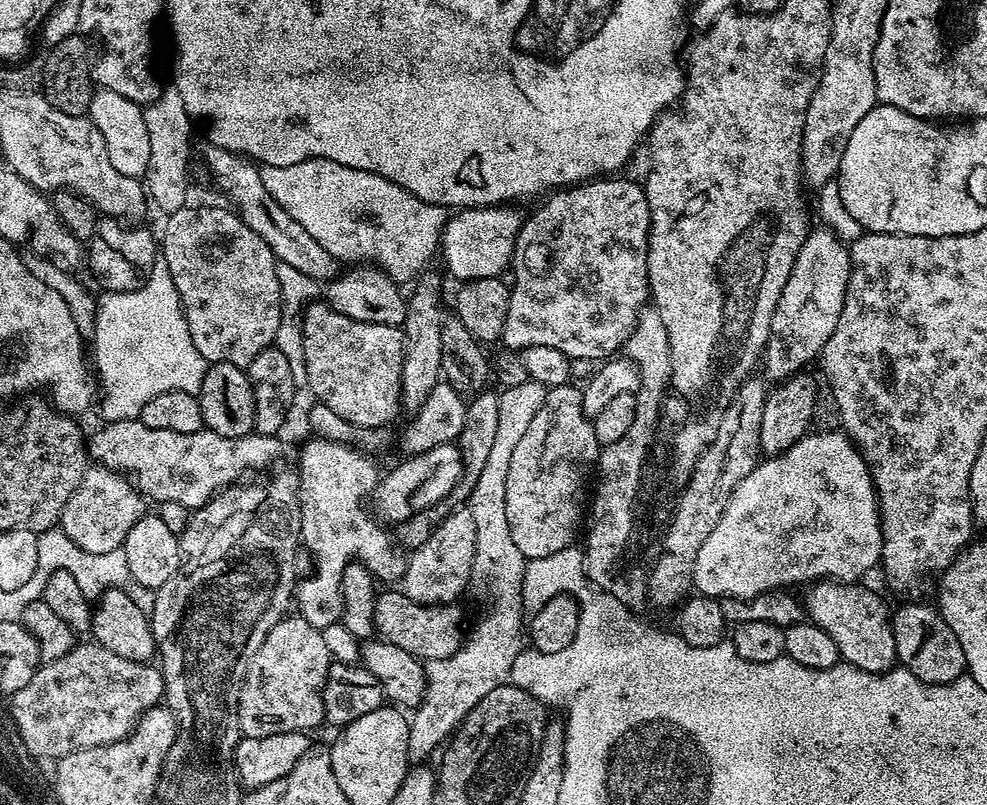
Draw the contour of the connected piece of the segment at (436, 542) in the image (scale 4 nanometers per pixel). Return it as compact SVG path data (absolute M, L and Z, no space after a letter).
M452 510L443 517L436 529L422 542L422 546L415 549L407 557L404 565L404 578L402 581L402 591L404 595L418 604L455 604L461 598L464 587L472 580L472 563L474 562L474 550L476 549L476 535L474 534L474 518L467 510Z

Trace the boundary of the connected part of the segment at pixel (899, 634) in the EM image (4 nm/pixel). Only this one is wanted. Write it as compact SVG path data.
M904 602L900 609L891 613L892 629L894 630L894 644L896 646L897 661L903 667L910 670L922 682L927 684L949 684L955 680L961 679L966 672L966 658L962 654L962 646L958 638L954 638L954 630L943 618L940 617L939 611L928 604L916 604L920 602Z

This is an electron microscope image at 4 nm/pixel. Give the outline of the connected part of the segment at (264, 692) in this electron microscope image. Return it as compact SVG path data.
M298 614L285 615L266 634L262 646L248 663L244 686L240 689L238 722L244 736L266 738L287 732L311 733L312 728L325 723L324 683L334 656L328 649L323 631Z

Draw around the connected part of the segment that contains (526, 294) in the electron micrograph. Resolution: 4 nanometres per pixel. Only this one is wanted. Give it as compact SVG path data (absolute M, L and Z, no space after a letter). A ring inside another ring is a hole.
M597 178L553 191L545 200L548 201L529 220L527 217L521 223L517 234L510 267L510 310L506 314L503 347L523 350L530 346L554 346L554 350L562 350L573 362L607 361L634 334L636 320L650 300L648 235L652 223L644 185L625 178Z

